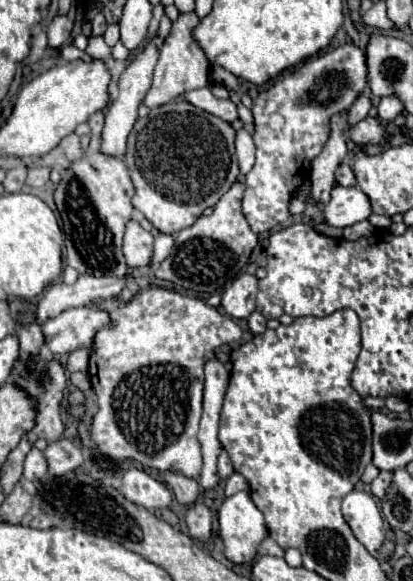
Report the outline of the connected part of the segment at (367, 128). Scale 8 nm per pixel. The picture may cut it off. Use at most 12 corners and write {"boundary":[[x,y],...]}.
{"boundary":[[367,117],[349,127],[349,139],[357,145],[377,141],[379,119]]}

